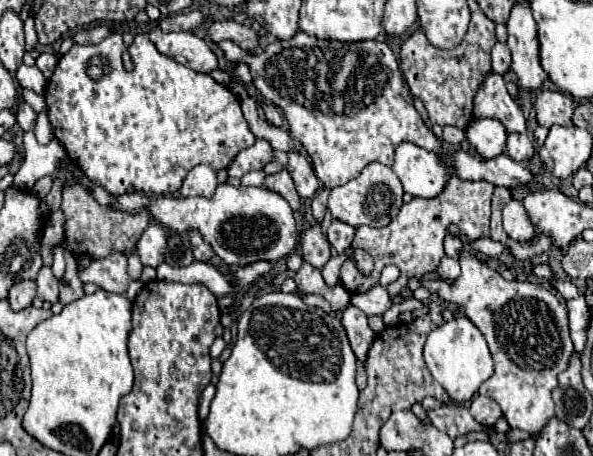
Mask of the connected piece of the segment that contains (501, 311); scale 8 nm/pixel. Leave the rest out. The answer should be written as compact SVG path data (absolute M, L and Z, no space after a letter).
M464 247L458 255L458 263L462 267L462 275L454 283L444 283L442 279L421 281L411 278L408 282L410 290L415 291L420 285L428 287L432 295L438 295L442 301L456 305L484 335L492 359L494 359L494 375L480 385L480 395L494 399L504 417L508 419L512 429L522 429L532 435L538 435L542 427L554 417L554 401L552 389L558 385L558 373L564 371L570 363L570 355L574 353L574 345L568 329L568 311L564 303L556 297L552 289L544 289L542 285L530 281L506 281L498 271L494 271L488 263L482 263L476 253Z

